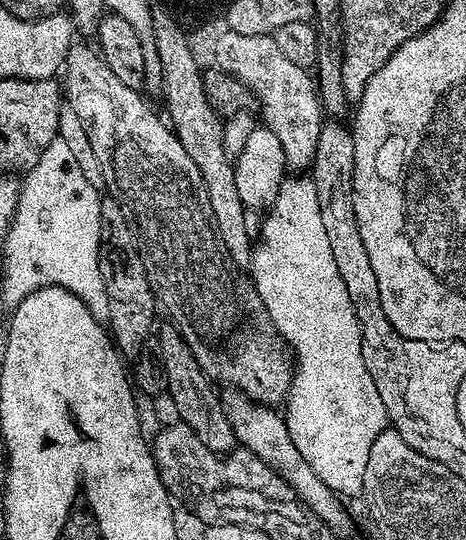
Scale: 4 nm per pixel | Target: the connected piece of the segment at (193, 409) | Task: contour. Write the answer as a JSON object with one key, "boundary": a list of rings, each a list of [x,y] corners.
{"boundary":[[[165,322],[165,325],[159,328],[156,329],[155,339],[161,347],[161,361],[165,363],[165,386],[169,397],[173,400],[173,412],[176,419],[180,423],[191,426],[191,430],[195,430],[199,442],[203,442],[207,450],[226,454],[225,452],[231,451],[232,448],[236,449],[238,442],[231,430],[231,422],[227,418],[225,409],[219,403],[219,398],[217,400],[209,389],[211,381],[191,354],[187,342],[181,337],[180,330],[169,322]]]}

